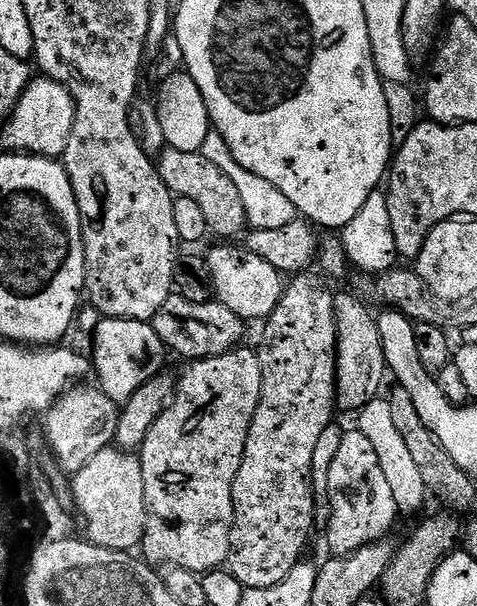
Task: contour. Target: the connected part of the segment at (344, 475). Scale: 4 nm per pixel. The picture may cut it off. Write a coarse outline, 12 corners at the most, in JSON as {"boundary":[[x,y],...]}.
{"boundary":[[357,428],[328,472],[326,542],[335,555],[381,542],[399,517]]}

